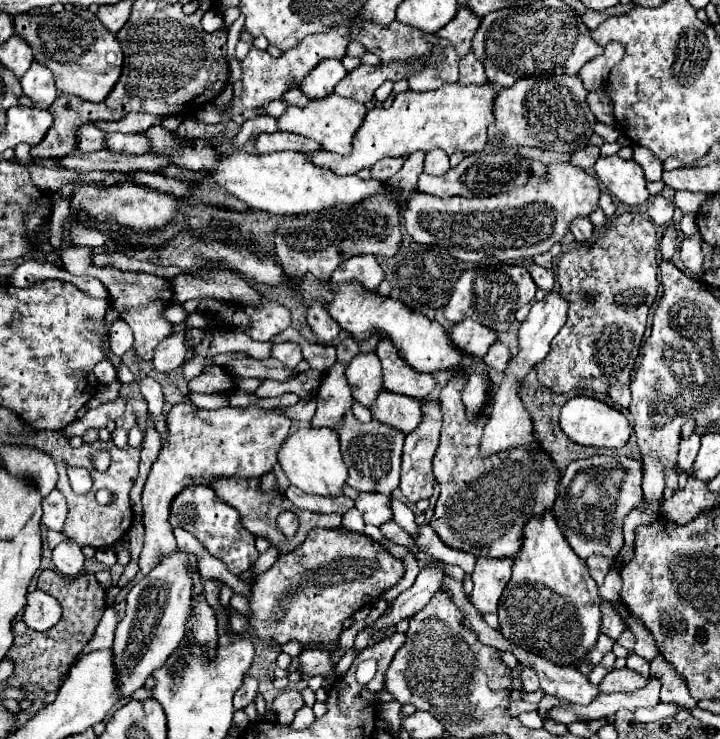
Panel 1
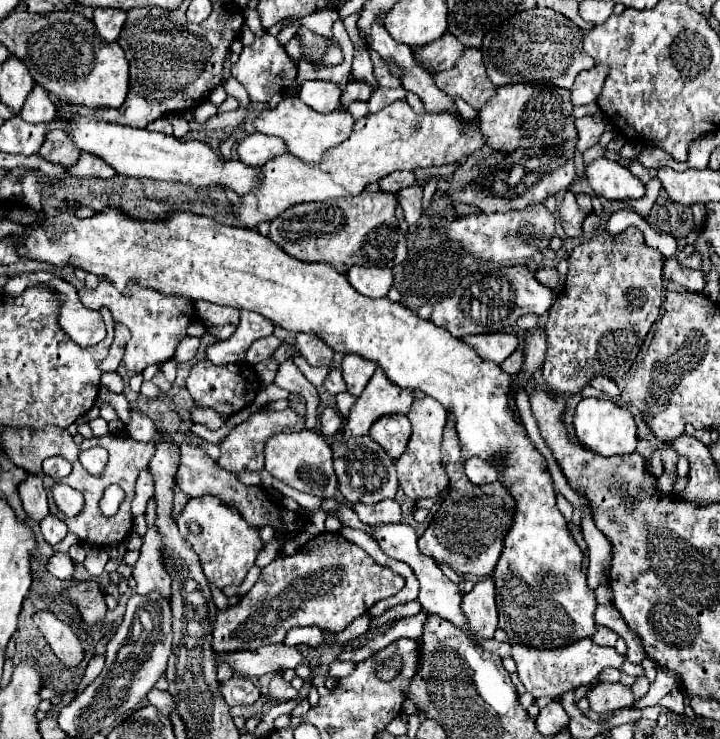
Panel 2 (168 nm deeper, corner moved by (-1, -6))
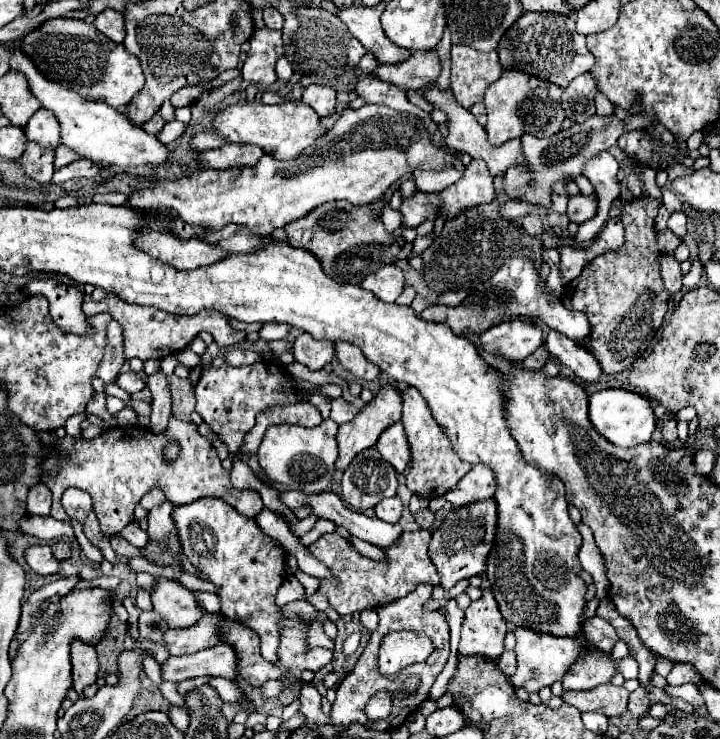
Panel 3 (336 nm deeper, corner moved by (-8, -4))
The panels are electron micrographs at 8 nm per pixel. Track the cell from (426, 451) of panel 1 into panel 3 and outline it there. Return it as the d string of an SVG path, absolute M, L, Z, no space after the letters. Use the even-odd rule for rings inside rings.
M412 387L408 391L404 391L402 423L404 423L406 437L408 437L410 449L412 449L412 467L410 467L408 475L406 475L406 487L412 493L416 493L420 497L428 497L428 499L444 495L446 491L450 491L470 471L472 465L460 461L460 457L452 449L452 443L450 443L446 431L432 417L424 397L420 397L420 393L416 389L412 389Z

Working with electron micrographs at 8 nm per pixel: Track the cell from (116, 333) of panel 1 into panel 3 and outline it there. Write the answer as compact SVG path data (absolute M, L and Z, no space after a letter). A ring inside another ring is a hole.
M110 321L108 323L108 345L104 351L104 359L100 363L98 369L98 377L104 383L112 383L114 377L120 373L122 365L124 365L124 335L122 335L122 325L118 325L118 321Z

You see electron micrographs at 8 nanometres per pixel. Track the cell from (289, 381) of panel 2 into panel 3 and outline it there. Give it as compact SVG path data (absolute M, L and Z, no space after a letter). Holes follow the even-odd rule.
M342 397L330 399L330 419L336 421L338 425L342 425L346 421L352 421L352 417L354 417L356 411L358 411L358 407L352 405L352 403L348 403L348 401L344 401Z

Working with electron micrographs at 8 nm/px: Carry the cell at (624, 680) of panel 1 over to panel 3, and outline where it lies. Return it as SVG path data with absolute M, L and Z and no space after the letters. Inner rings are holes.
M598 685L588 691L574 691L562 695L564 703L574 705L578 711L598 711L606 717L622 715L628 707L628 691L616 685Z

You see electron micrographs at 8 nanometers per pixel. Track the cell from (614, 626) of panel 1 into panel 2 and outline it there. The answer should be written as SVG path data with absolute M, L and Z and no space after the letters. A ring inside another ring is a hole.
M597 627L597 633L591 635L591 639L597 643L597 645L603 645L603 647L615 647L615 641L617 641L617 633L613 633L611 629L607 627Z

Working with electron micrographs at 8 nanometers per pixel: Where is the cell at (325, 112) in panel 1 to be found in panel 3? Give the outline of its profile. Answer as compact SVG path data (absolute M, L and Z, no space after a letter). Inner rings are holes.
M292 99L278 105L264 105L260 101L230 105L216 115L214 131L220 137L224 137L228 143L260 145L266 153L282 161L290 161L298 157L306 147L314 145L320 137L328 135L328 129L322 127L322 119L318 117L318 113L302 99Z

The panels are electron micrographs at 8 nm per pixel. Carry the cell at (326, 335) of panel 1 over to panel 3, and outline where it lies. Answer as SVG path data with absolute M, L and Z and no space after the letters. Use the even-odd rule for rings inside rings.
M308 333L296 337L292 351L296 361L306 365L312 371L320 371L326 363L334 359L334 345L330 341L316 341L308 337Z

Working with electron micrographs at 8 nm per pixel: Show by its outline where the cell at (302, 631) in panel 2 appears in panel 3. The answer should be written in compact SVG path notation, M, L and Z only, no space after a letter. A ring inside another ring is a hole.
M204 497L188 505L178 505L172 515L178 525L184 555L194 567L202 569L208 581L220 585L220 611L230 619L246 623L258 633L264 659L268 659L270 663L278 661L278 645L282 635L280 621L286 615L298 615L309 623L318 621L323 624L328 620L324 613L305 600L294 601L283 607L276 605L276 591L280 589L282 577L286 573L286 551L278 547L278 543L272 541L272 537L268 537L254 519L240 515L234 507L218 497Z

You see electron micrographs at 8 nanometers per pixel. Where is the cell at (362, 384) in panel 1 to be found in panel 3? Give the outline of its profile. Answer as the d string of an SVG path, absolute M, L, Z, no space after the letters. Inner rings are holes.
M336 341L336 357L354 377L362 381L374 381L380 375L380 369L372 365L356 345L348 345L344 341Z

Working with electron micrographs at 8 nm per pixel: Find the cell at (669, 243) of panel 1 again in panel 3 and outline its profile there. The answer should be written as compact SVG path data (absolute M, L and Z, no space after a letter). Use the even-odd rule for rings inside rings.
M662 253L658 257L658 263L660 263L660 275L664 281L664 287L670 293L678 293L682 289L682 271L680 271L680 267L676 267L678 261L672 255Z

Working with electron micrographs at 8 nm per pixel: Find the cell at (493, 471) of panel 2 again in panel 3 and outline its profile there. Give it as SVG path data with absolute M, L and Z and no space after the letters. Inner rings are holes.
M484 463L472 465L472 469L458 481L454 489L450 489L444 497L454 505L462 507L472 501L488 499L496 491L496 477L492 469L486 469Z

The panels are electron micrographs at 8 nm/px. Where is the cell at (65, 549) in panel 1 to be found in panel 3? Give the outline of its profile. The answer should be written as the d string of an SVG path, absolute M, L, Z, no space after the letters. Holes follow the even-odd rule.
M36 545L26 551L26 561L38 575L52 575L58 573L60 561L54 557L52 549L48 545Z

